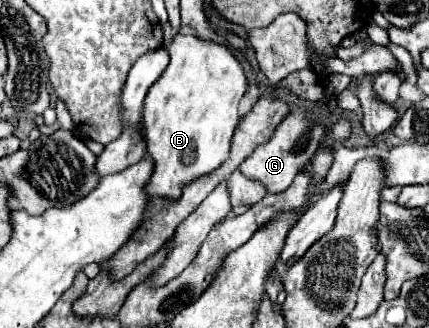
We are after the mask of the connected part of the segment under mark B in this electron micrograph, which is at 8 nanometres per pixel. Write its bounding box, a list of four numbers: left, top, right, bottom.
[142,21,246,201]

